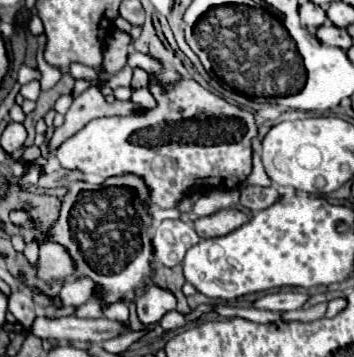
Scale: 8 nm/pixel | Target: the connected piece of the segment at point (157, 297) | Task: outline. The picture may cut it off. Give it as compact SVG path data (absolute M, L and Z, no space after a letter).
M149 284L137 296L137 314L145 326L157 324L163 318L163 314L167 314L169 310L175 310L175 296L169 290Z

